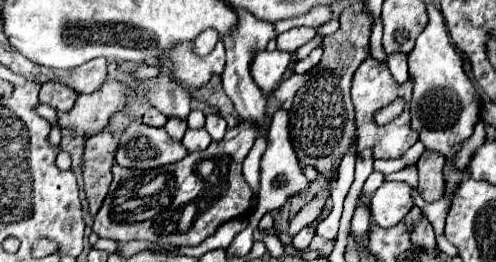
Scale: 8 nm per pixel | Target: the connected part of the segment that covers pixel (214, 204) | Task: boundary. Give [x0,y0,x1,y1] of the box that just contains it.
[93,122,255,246]

